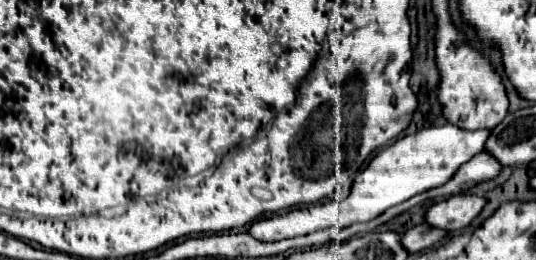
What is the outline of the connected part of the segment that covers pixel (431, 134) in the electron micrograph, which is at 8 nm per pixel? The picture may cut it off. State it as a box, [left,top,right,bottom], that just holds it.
[250,125,490,241]

